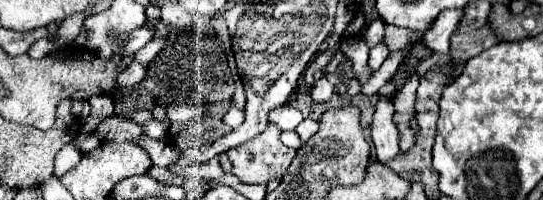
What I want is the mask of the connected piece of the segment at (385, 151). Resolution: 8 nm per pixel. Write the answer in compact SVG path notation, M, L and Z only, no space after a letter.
M379 95L375 105L375 115L371 123L371 139L377 149L377 159L381 163L391 161L399 153L399 127L395 123L395 105L393 99Z

